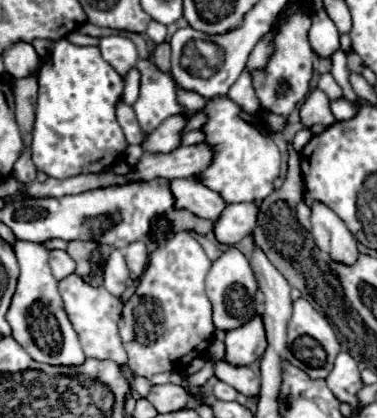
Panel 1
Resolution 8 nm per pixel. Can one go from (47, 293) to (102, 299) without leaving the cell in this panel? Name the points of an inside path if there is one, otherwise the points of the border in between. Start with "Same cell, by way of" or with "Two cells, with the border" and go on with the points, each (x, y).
Two cells, with the border (58, 280), (58, 290), (64, 303), (65, 311), (69, 316), (69, 321), (73, 324), (73, 329), (77, 332), (86, 358)

